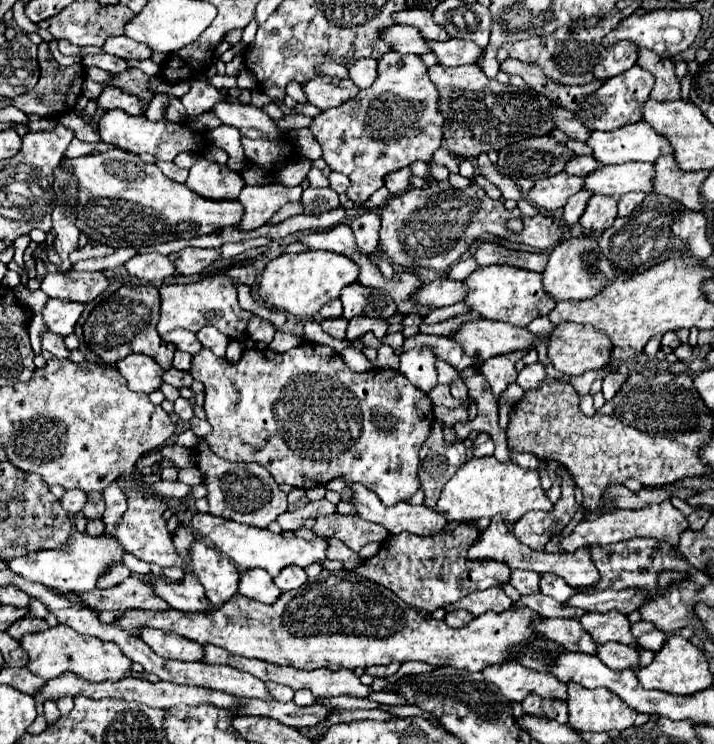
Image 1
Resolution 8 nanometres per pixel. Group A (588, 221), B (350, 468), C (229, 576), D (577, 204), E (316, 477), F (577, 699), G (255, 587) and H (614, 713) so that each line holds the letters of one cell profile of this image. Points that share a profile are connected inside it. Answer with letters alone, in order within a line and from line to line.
A
B E
C
D
F H
G

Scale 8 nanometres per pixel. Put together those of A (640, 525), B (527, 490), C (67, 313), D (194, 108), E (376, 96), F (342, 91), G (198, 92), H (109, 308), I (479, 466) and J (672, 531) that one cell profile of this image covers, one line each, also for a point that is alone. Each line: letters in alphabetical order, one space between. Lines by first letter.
A J
B I
C
D G
E
F
H

